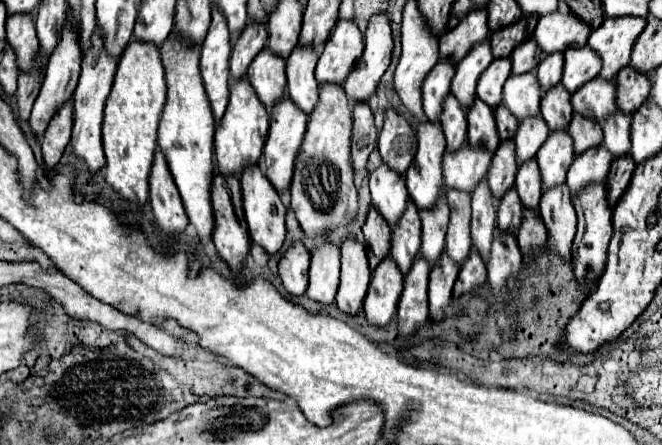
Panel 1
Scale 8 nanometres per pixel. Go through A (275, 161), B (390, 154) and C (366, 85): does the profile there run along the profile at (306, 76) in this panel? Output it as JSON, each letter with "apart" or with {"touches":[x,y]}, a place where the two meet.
{"A":{"touches":[296,104]},"B":"apart","C":"apart"}

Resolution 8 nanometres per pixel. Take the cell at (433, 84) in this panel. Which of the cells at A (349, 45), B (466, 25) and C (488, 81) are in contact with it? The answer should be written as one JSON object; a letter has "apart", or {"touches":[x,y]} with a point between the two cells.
{"A":"apart","B":{"touches":[449,58]},"C":"apart"}

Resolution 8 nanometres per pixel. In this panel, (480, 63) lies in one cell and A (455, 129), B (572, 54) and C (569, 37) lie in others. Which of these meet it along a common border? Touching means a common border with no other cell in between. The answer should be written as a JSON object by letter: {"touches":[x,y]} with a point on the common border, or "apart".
{"A":{"touches":[457,99]},"B":"apart","C":"apart"}

